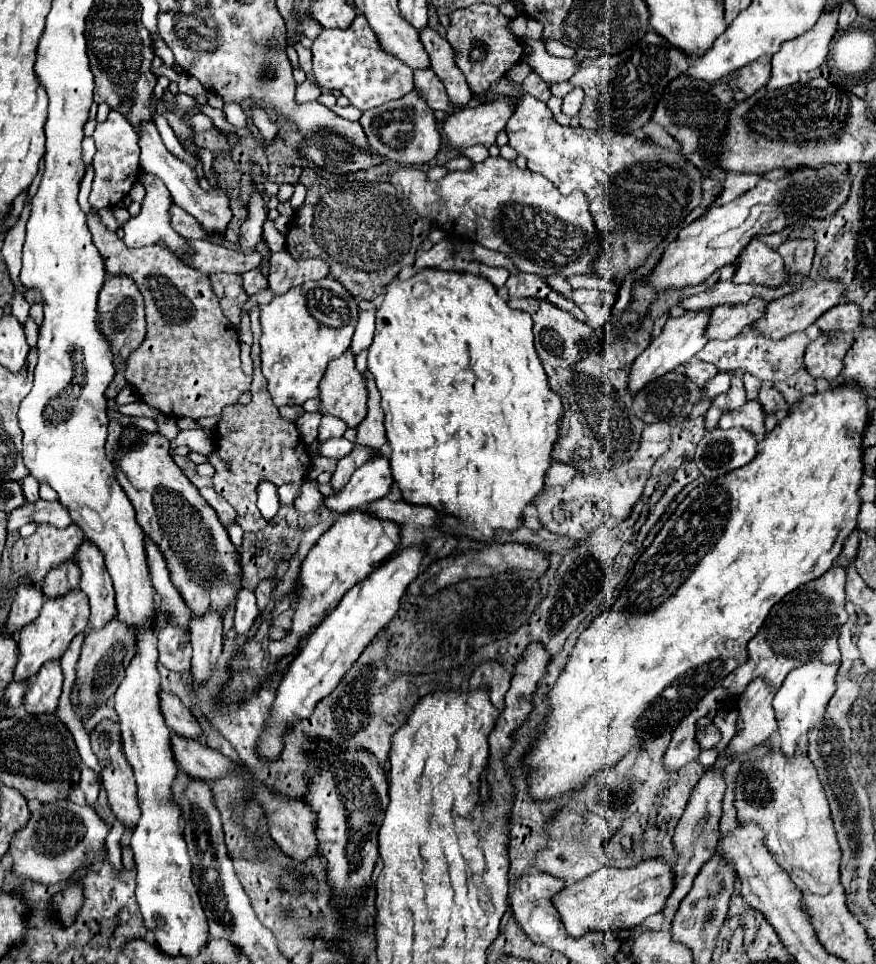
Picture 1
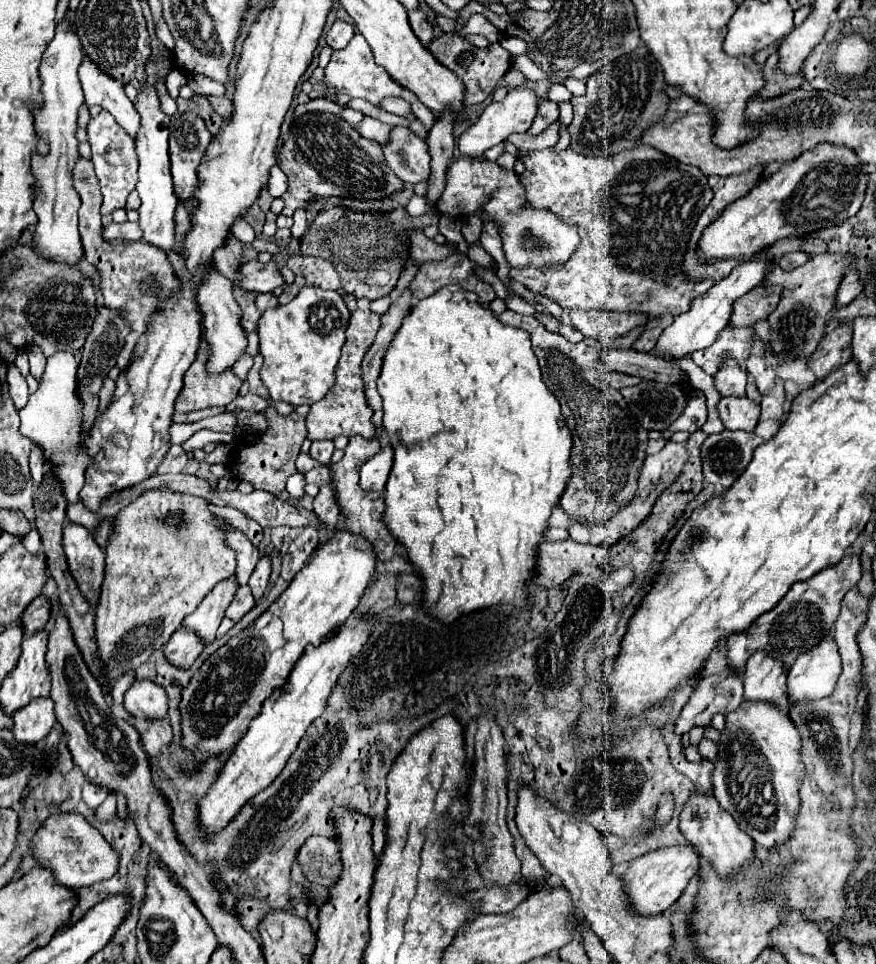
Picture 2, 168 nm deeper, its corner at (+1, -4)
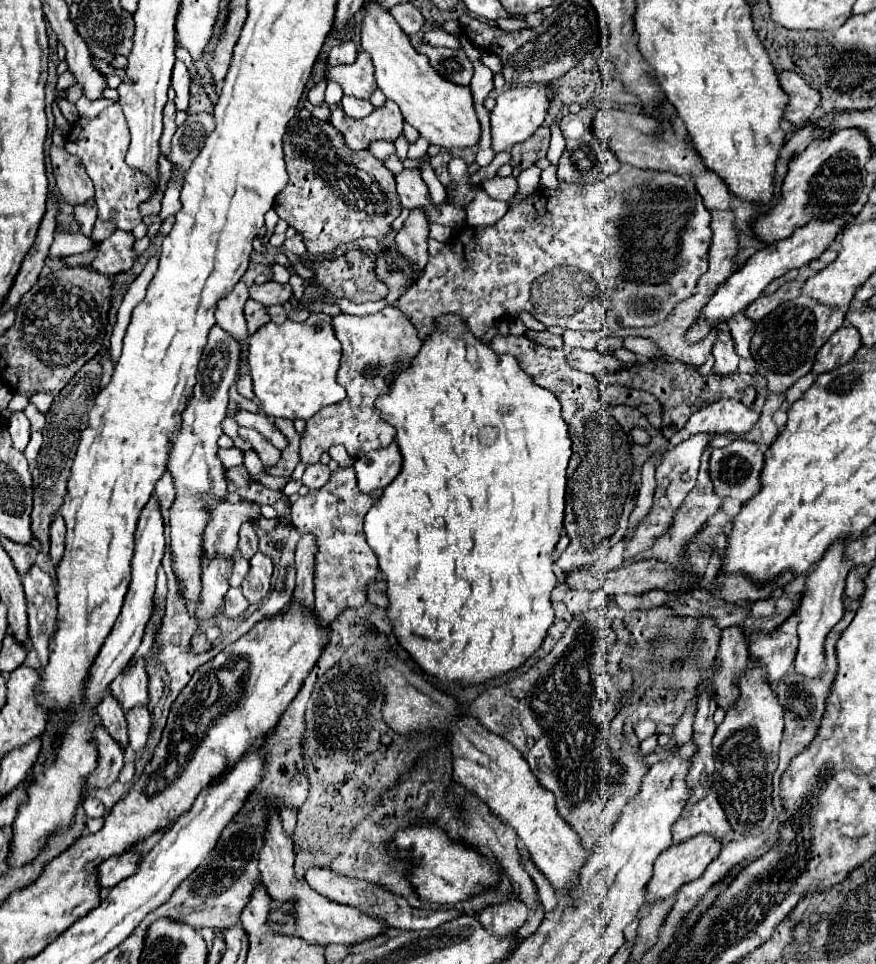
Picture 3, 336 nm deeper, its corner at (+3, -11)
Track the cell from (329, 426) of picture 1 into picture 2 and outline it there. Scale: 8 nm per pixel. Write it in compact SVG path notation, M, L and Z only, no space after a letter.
M332 439L316 441L316 443L312 443L312 447L310 447L310 455L312 455L316 461L320 461L322 465L330 463L332 451L334 451L334 441L332 441Z

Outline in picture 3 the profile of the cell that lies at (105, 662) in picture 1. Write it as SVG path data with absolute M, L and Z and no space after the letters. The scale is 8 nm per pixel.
M218 502L210 514L210 522L204 534L206 560L216 552L232 556L238 544L238 530L244 522L252 522L260 516L260 502Z

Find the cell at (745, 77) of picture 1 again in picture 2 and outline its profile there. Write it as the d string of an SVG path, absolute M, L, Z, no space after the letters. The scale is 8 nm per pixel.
M772 53L772 55L766 59L764 69L770 71L770 81L768 81L768 73L766 73L766 85L764 85L764 89L760 91L760 97L768 99L768 97L776 97L776 95L788 93L790 89L798 89L798 87L800 87L802 73L800 73L800 75L784 75L784 73L778 69L778 55L776 55L776 53Z

